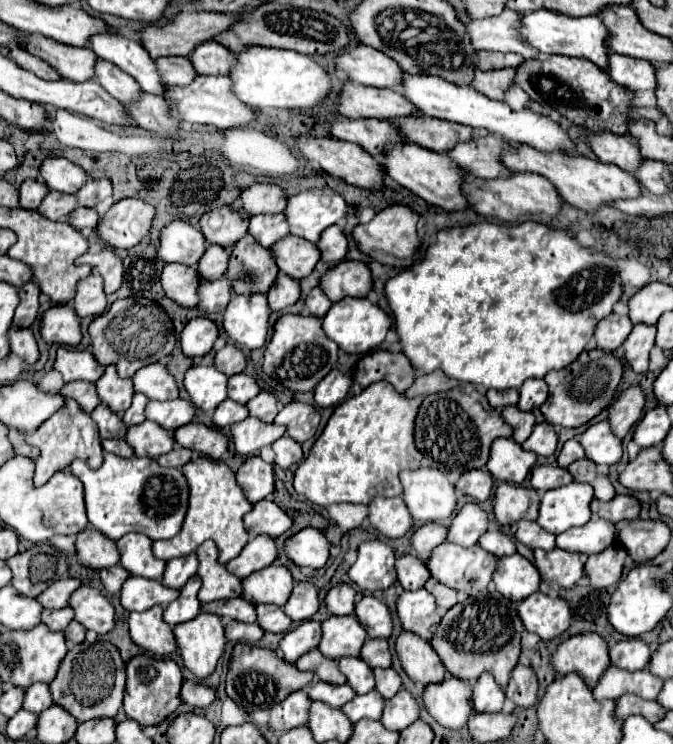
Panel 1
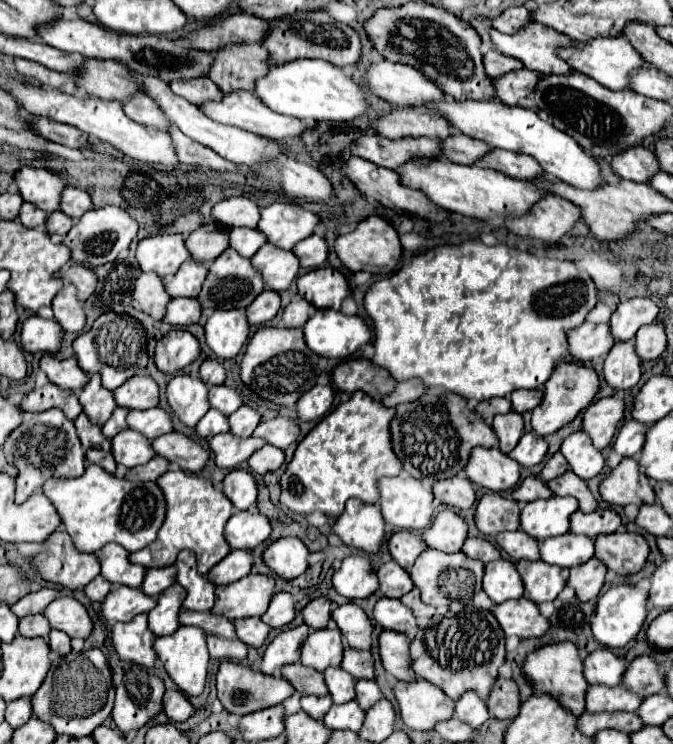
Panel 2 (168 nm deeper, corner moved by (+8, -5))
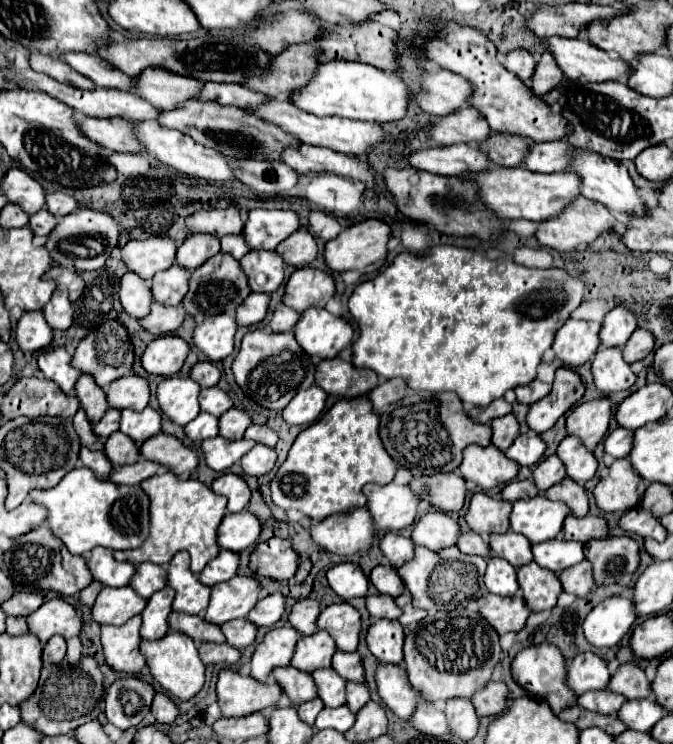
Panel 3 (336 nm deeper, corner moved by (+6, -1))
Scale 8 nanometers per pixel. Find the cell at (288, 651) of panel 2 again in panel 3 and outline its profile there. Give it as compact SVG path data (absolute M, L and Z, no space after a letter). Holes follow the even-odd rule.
M278 627L266 633L264 641L256 647L252 655L252 677L258 681L268 681L274 667L290 665L294 647L300 639L300 633L292 627Z

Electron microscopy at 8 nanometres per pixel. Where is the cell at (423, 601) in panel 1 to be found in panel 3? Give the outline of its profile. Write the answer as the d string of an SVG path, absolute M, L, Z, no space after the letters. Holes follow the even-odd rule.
M376 595L366 597L366 609L374 619L398 619L402 615L402 609L396 605L396 601L390 595Z

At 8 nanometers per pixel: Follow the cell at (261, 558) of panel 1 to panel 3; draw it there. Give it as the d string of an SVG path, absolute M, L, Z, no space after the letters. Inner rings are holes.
M220 551L216 559L212 559L204 571L198 575L208 587L216 585L216 583L222 583L222 581L228 581L236 575L240 567L240 555L234 553L234 551Z

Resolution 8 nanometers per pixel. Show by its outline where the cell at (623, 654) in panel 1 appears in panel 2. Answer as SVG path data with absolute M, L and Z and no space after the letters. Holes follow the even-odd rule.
M596 649L584 659L584 677L588 685L604 683L608 687L616 687L622 681L622 675L626 671L624 659L614 655L608 649Z

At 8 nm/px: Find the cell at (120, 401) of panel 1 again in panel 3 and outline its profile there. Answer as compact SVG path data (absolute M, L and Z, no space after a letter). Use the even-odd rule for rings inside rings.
M84 373L84 375L80 375L80 379L76 383L76 395L80 399L82 409L88 415L88 421L92 425L96 425L104 417L104 413L108 411L108 401L106 401L104 389L94 383L92 375Z

